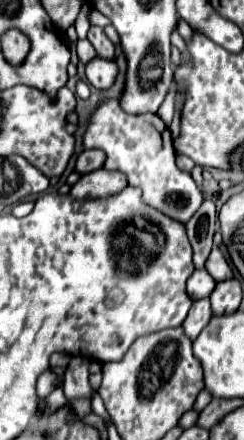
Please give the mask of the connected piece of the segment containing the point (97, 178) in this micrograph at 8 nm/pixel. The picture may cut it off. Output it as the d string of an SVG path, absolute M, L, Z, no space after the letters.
M97 169L87 175L81 175L81 179L71 187L71 197L81 199L105 199L111 195L117 195L121 189L127 187L127 179L121 173Z

